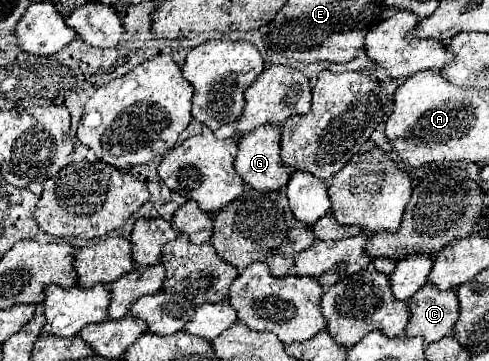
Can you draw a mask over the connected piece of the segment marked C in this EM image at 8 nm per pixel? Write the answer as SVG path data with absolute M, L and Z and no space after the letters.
M428 283L416 291L416 295L408 301L408 307L412 317L406 327L406 335L422 335L426 343L434 343L452 333L456 317L460 317L456 291L440 291L436 289L436 285Z

